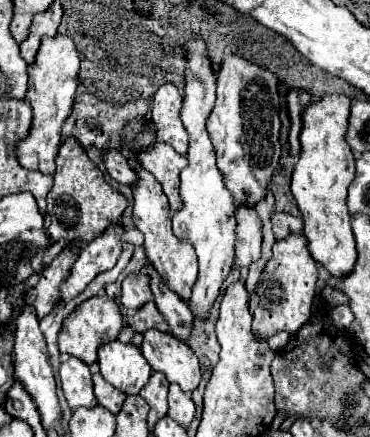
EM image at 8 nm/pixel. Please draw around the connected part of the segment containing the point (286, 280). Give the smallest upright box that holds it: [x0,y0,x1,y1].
[250,232,318,338]

